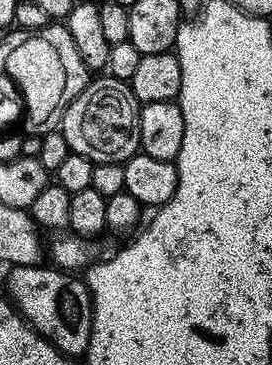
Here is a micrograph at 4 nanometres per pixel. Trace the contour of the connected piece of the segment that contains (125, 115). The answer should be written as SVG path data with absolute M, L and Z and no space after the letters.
M95 76L87 83L87 87L69 104L69 108L63 113L61 129L65 140L69 144L72 154L85 156L96 164L100 162L118 162L120 164L127 161L134 154L140 153L139 148L139 111L141 104L133 96L128 83L117 80L110 76Z

